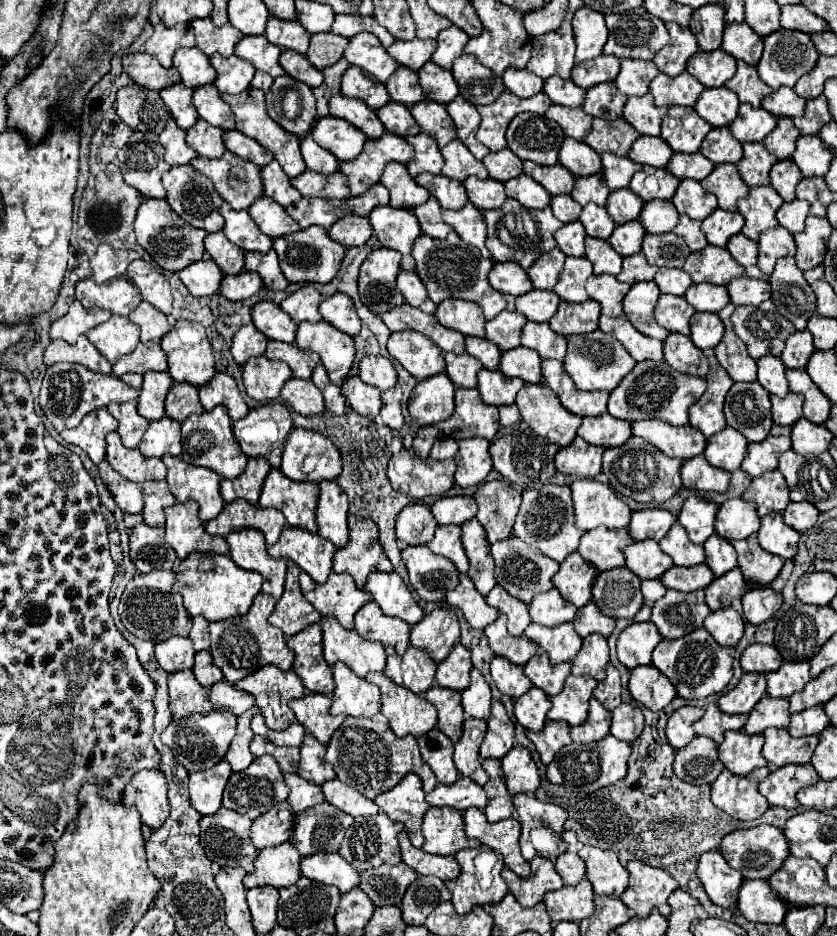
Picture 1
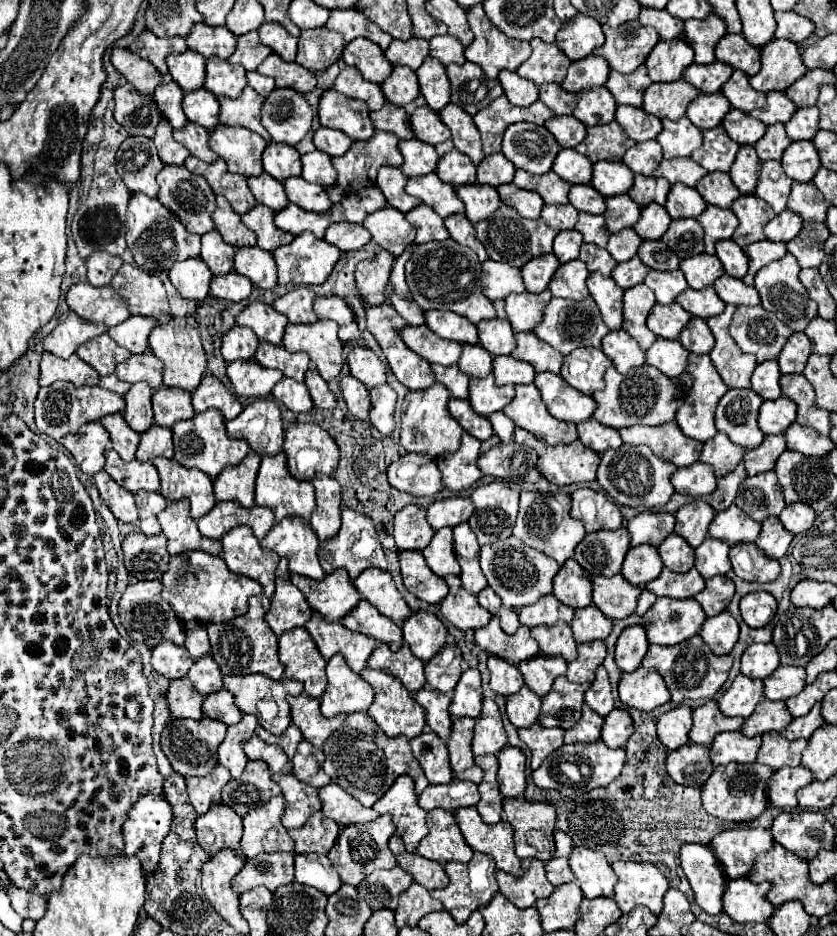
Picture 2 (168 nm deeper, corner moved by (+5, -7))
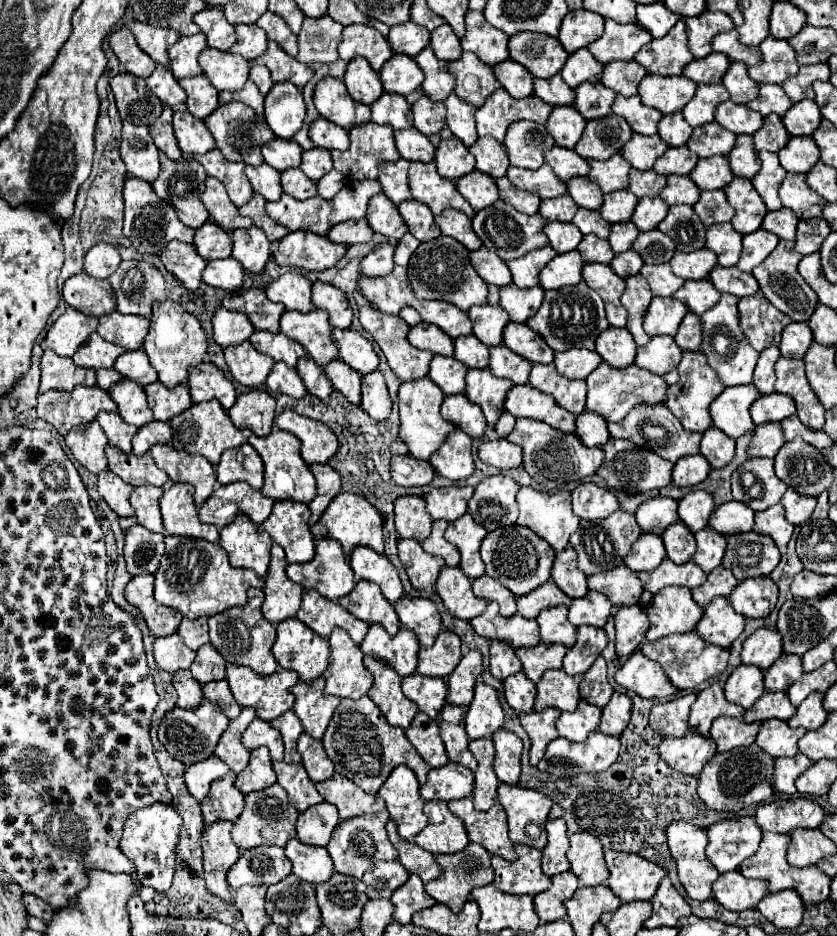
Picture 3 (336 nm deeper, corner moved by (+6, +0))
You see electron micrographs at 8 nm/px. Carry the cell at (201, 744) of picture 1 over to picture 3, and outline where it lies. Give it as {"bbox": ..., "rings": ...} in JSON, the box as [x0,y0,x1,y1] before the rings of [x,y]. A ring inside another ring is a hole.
{"bbox":[158,700,228,766],"rings":[[[204,700],[198,708],[192,710],[182,710],[182,708],[170,710],[158,726],[158,740],[176,760],[180,760],[184,766],[192,766],[214,754],[214,748],[220,736],[224,734],[224,728],[228,728],[228,718],[220,712],[220,708],[216,708],[216,704]]]}

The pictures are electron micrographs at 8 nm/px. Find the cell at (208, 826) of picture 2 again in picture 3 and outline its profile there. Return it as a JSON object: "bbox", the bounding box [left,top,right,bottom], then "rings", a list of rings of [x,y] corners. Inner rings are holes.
{"bbox":[200,772,244,826],"rings":[[[230,772],[222,780],[216,780],[206,796],[206,800],[200,804],[202,808],[202,820],[206,826],[214,824],[216,820],[230,820],[236,822],[236,818],[244,810],[244,796],[238,788],[234,788],[236,774]]]}

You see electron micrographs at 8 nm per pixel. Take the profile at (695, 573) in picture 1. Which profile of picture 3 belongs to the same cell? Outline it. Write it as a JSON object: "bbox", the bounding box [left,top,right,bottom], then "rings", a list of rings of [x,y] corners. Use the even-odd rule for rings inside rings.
{"bbox":[638,558,706,594],"rings":[[[664,558],[662,564],[652,572],[638,572],[638,578],[644,590],[652,594],[660,592],[666,586],[686,586],[692,590],[706,582],[706,574],[696,562],[690,560],[686,564],[674,564],[668,558]]]}

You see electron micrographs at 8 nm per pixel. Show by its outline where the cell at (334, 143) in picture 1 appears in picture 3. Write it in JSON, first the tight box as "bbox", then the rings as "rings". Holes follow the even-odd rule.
{"bbox":[310,118,350,150],"rings":[[[318,118],[312,122],[310,126],[310,140],[314,142],[314,146],[318,148],[326,148],[326,150],[346,150],[350,146],[350,138],[348,138],[348,130]]]}

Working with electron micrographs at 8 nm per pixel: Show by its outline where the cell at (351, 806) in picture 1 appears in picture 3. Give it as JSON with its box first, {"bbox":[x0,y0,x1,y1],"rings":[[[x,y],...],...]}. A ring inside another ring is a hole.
{"bbox":[316,774,386,820],"rings":[[[334,774],[330,780],[318,782],[316,790],[324,796],[326,802],[334,804],[340,812],[340,820],[348,820],[354,816],[378,812],[386,808],[384,800],[380,796],[366,794],[360,786],[356,786],[352,780]]]}

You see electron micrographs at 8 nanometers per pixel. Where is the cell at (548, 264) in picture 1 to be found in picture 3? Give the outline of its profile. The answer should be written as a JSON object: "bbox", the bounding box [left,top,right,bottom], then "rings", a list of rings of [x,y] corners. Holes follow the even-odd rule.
{"bbox":[508,246,556,288],"rings":[[[544,246],[538,250],[528,252],[526,256],[520,256],[516,260],[508,262],[508,268],[512,272],[514,284],[518,288],[532,288],[538,286],[538,274],[542,268],[556,256],[556,250],[552,246]]]}

